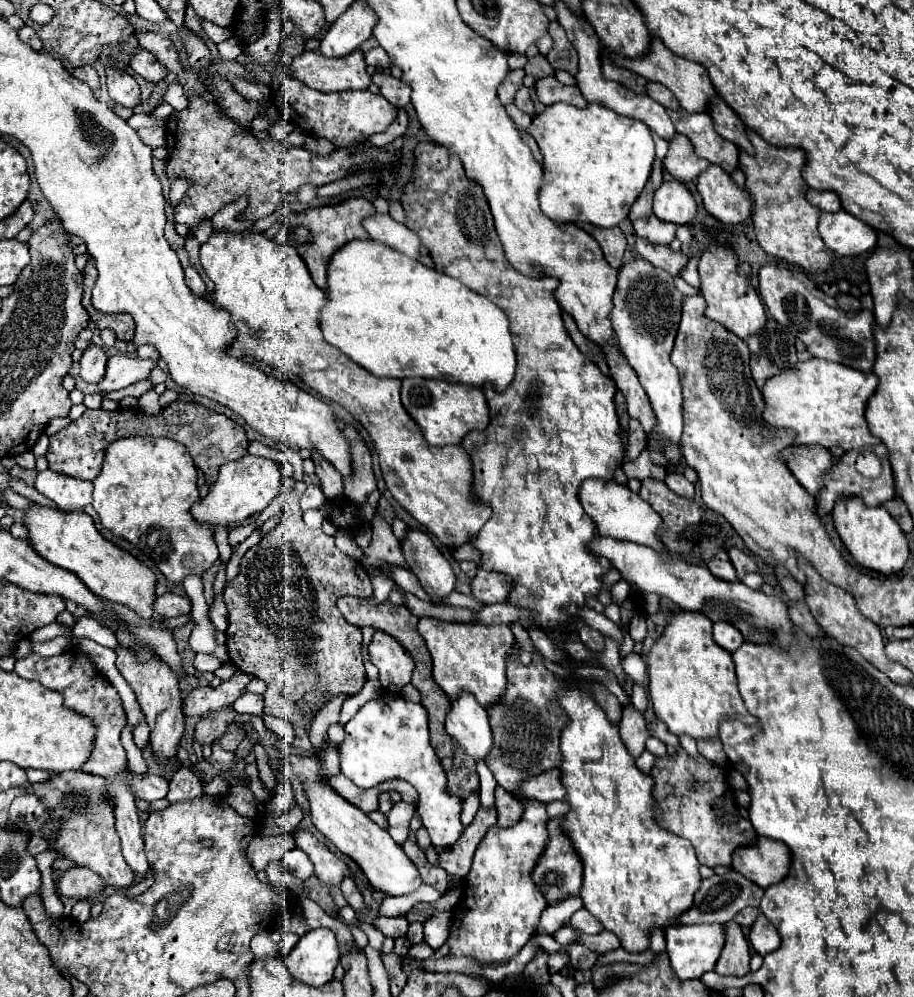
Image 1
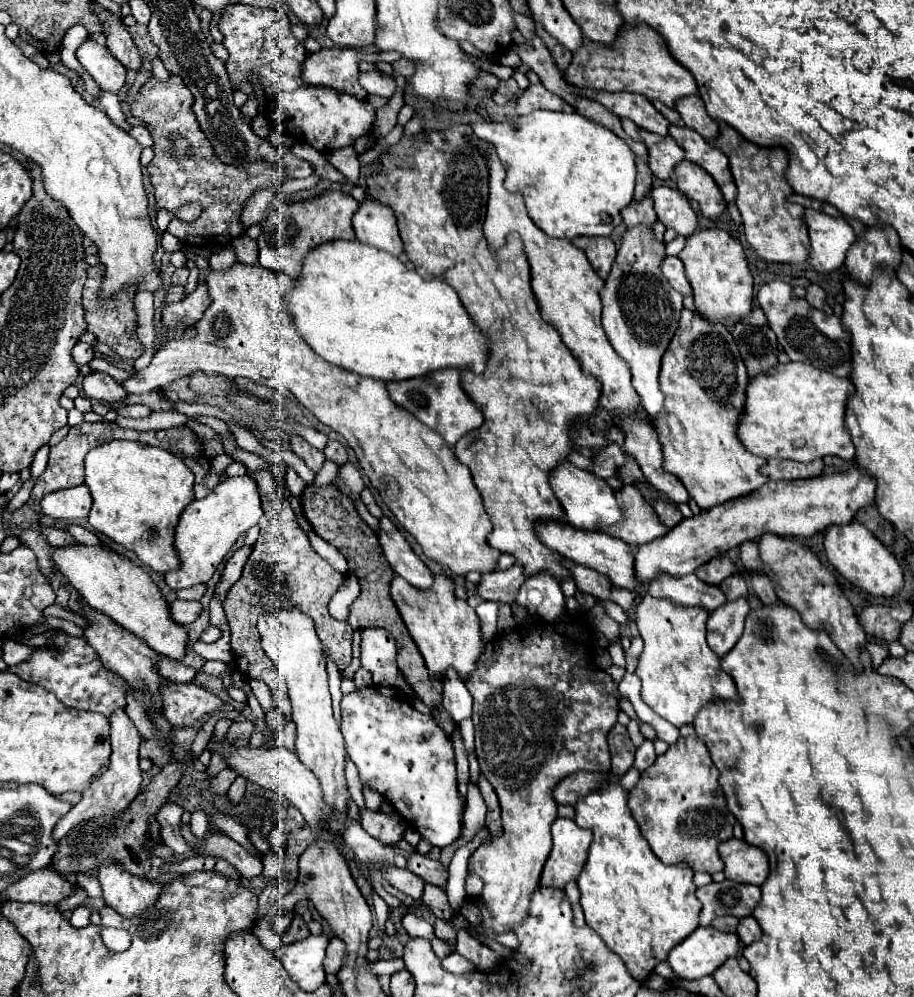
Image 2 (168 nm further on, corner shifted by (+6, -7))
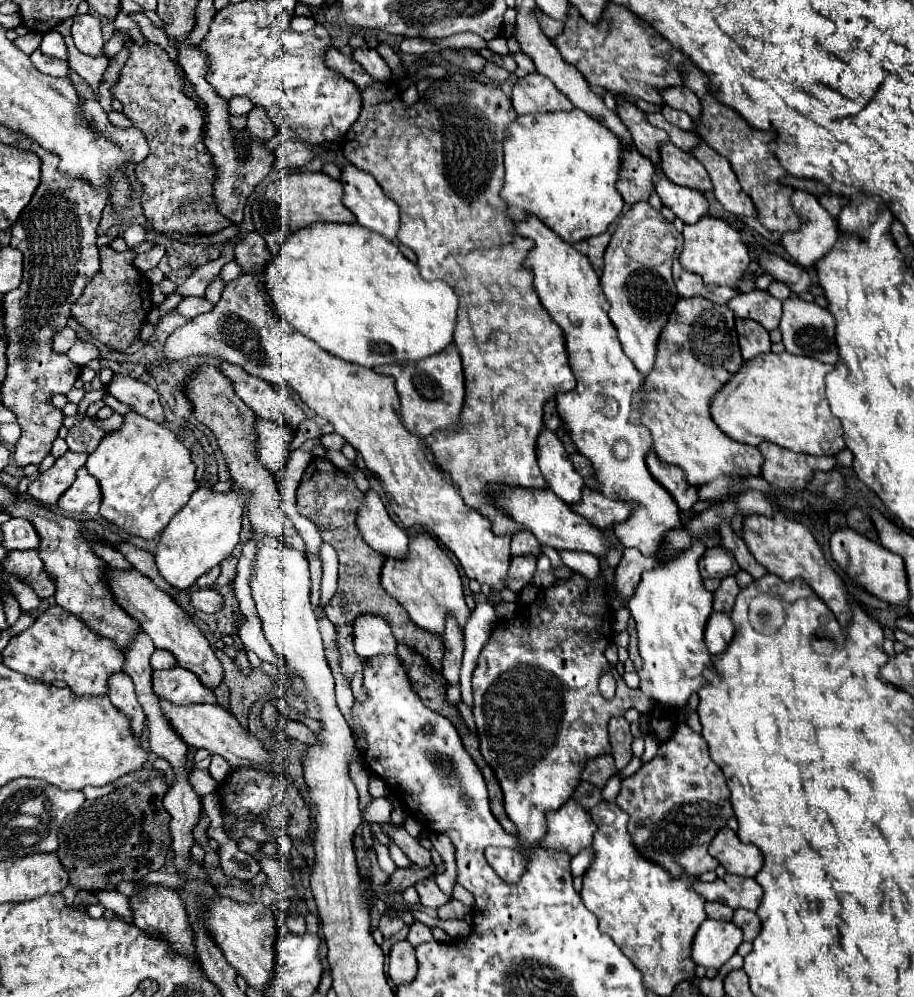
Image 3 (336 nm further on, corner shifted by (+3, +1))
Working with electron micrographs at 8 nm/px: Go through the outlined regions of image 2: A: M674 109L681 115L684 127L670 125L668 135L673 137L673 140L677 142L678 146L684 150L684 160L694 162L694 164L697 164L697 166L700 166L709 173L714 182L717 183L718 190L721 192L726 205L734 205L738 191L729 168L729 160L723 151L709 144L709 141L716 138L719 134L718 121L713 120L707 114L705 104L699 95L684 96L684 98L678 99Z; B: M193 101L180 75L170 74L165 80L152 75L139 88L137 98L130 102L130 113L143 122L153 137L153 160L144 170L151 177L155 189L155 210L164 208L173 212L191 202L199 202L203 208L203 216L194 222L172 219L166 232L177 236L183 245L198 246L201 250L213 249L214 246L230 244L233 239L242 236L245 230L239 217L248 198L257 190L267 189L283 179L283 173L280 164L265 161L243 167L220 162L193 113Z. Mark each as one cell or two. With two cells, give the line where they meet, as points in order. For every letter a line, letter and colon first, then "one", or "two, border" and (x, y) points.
A: two, border (684, 127), (694, 129), (708, 141)
B: one

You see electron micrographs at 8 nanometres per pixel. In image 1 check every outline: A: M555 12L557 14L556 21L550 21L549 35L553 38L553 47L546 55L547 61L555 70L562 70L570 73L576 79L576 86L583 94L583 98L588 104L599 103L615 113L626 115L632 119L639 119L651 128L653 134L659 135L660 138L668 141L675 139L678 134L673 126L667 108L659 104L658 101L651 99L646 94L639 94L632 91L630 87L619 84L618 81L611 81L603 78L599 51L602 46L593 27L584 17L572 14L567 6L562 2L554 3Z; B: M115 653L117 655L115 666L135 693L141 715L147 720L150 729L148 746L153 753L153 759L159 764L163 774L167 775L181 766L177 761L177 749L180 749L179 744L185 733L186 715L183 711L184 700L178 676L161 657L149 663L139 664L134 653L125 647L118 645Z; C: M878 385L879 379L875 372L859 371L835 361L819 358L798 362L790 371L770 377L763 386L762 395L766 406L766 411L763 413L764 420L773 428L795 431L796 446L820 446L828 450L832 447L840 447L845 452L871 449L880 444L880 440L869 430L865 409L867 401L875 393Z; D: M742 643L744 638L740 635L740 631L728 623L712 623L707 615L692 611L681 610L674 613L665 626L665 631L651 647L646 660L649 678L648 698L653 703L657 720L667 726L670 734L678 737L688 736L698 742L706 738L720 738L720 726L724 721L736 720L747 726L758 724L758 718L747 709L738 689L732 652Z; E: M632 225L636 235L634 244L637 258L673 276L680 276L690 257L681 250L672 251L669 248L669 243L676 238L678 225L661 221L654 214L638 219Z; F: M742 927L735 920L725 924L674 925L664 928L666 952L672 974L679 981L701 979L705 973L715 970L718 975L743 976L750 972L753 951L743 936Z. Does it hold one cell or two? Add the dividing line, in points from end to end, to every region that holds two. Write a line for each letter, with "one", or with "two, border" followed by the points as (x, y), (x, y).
A: two, border (557, 20), (577, 53), (577, 71), (573, 75)
B: one
C: one
D: two, border (714, 623), (711, 626), (712, 638), (731, 652)
E: two, border (636, 236), (642, 236), (651, 242), (668, 246)
F: two, border (722, 924), (724, 942), (713, 967), (714, 969)

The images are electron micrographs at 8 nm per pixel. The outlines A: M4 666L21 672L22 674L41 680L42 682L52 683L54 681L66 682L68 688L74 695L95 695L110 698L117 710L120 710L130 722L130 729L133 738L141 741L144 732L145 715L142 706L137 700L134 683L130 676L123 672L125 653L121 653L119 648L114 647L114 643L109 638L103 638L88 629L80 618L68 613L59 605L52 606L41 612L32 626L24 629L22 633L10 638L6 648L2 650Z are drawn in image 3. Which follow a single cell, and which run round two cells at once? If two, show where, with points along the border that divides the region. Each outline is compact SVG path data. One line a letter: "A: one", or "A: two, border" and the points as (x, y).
A: two, border (122, 671), (114, 673), (108, 679), (107, 695)

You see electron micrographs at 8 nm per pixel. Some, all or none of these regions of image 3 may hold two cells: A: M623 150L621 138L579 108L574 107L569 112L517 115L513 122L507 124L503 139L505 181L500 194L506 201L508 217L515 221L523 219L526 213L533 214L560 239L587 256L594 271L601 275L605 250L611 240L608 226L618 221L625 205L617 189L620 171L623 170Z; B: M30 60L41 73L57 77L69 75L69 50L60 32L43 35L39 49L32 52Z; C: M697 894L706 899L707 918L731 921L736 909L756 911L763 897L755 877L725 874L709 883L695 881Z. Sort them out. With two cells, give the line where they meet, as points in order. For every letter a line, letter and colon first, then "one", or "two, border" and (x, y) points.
A: two, border (607, 231), (579, 239), (573, 245)
B: two, border (38, 49), (41, 49), (48, 55), (64, 58), (68, 61)
C: two, border (707, 902), (723, 902), (734, 910)

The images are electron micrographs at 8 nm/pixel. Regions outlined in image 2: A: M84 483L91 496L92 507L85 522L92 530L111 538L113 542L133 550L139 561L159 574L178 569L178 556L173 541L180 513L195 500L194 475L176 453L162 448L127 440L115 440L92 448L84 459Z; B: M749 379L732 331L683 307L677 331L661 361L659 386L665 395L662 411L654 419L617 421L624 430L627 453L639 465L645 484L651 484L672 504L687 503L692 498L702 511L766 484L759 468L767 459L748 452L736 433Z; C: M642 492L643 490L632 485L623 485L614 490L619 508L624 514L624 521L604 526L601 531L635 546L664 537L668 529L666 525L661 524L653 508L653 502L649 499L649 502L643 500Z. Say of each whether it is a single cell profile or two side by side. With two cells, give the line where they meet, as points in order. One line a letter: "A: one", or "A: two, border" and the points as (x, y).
A: one
B: two, border (649, 419), (660, 445), (662, 466), (683, 484), (690, 497)
C: one

